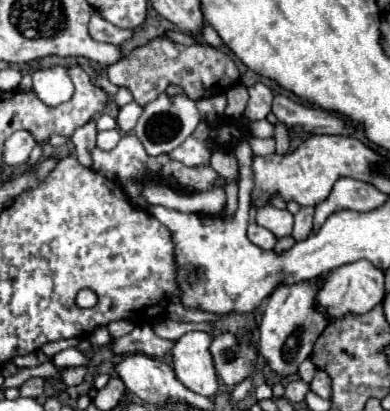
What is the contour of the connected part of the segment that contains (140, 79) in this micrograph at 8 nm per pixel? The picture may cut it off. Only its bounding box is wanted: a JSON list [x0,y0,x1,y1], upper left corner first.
[106,37,242,107]

